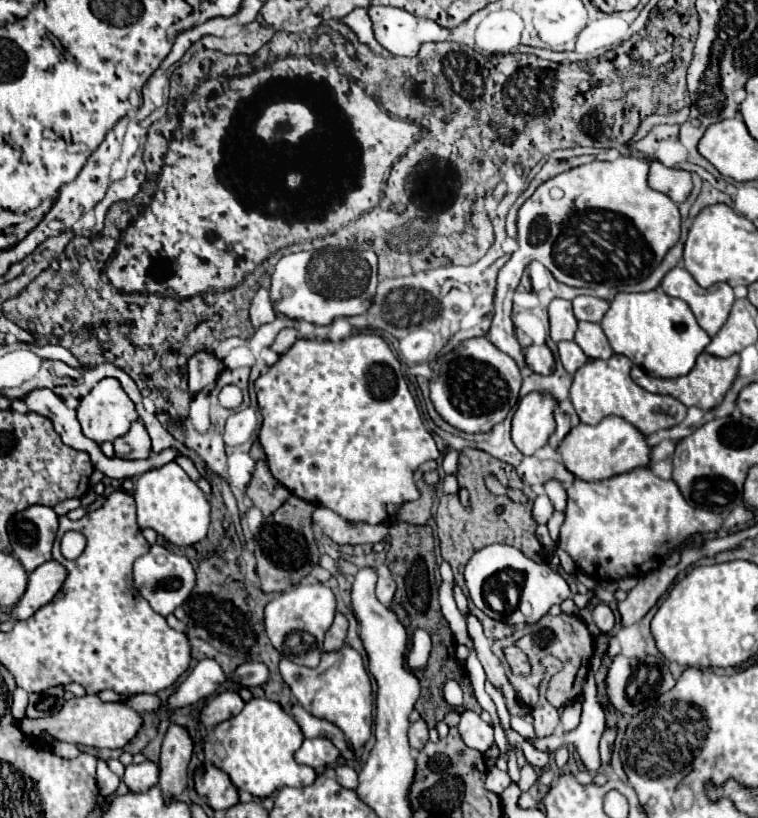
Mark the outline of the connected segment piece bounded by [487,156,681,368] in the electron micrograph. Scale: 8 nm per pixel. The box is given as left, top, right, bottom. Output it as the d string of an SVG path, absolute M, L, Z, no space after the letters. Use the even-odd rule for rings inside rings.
M619 156L613 162L595 160L549 178L521 206L519 222L517 222L519 250L511 256L511 260L499 272L497 296L495 296L497 298L495 318L487 332L489 342L493 342L499 350L509 354L521 368L525 366L525 358L523 358L523 348L515 338L515 328L511 322L511 298L529 262L533 260L541 262L555 276L557 282L563 282L567 286L619 288L623 284L637 284L645 280L661 264L665 254L679 242L681 220L679 220L677 204L669 196L651 190L647 184L647 174L649 174L649 162L643 158Z

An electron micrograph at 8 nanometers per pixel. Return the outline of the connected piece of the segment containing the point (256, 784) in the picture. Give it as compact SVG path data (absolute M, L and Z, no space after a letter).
M251 698L237 716L207 732L205 756L231 778L233 786L255 798L267 798L285 786L309 786L315 782L315 770L297 764L293 758L301 742L303 734L293 722L293 716L273 700Z

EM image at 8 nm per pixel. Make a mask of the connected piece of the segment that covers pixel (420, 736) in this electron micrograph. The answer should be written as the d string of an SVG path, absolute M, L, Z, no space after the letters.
M417 720L411 724L409 728L409 744L413 750L421 750L427 744L429 736L427 736L427 724L423 720Z

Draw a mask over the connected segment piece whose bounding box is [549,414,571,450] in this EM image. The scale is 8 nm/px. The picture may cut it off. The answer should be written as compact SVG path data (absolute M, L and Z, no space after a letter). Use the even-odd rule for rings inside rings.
M555 414L555 420L557 420L557 430L549 438L549 444L557 450L561 438L565 438L565 434L571 430L571 424L569 424L569 416L565 416L565 414Z

